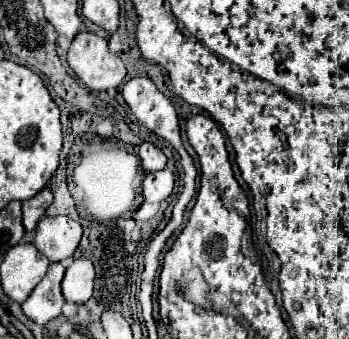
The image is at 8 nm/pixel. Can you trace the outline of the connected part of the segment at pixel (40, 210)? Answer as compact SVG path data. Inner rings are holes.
M45 186L39 194L35 194L31 200L23 202L23 226L27 232L31 232L39 218L45 214L45 210L49 208L49 204L53 202L53 192L49 186Z

